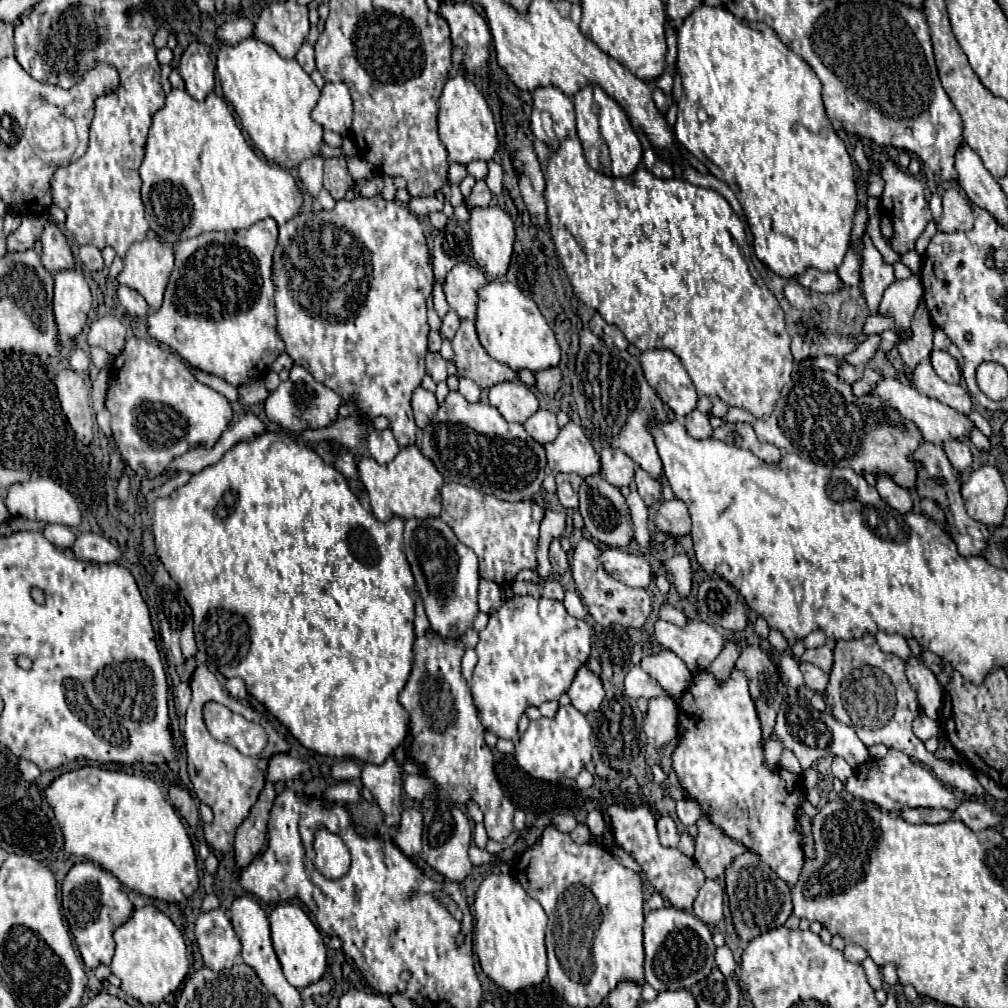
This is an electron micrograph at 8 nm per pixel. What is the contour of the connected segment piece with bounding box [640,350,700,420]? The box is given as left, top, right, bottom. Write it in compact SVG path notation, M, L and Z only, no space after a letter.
M646 350L640 356L644 376L656 390L660 400L672 408L678 420L698 406L698 392L682 366L680 358L670 350Z

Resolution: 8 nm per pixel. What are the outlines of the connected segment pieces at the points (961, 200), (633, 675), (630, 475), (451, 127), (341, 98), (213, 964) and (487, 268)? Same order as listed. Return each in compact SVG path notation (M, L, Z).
M950 188L942 196L942 220L938 224L940 232L954 232L954 230L972 230L972 208L964 192L958 188Z
M632 666L628 672L626 672L626 678L624 678L624 692L628 698L654 698L654 696L668 696L666 690L652 678L648 676L640 666Z
M608 446L602 448L600 456L602 456L604 478L616 488L630 486L630 482L634 480L634 462L624 452Z
M456 74L444 84L442 96L438 100L438 134L442 144L448 150L448 160L458 164L470 164L474 160L492 160L496 148L498 148L498 136L496 136L496 124L492 118L492 112L484 100L484 96L478 92L472 80L466 82L462 74Z
M328 82L312 110L312 120L318 122L324 130L346 136L352 130L352 119L353 102L348 86L344 82Z
M224 910L202 912L196 920L196 942L200 946L202 960L208 968L220 972L232 968L238 962L240 940L234 934L230 918Z
M500 206L470 208L468 236L478 266L488 276L502 276L512 258L512 218Z

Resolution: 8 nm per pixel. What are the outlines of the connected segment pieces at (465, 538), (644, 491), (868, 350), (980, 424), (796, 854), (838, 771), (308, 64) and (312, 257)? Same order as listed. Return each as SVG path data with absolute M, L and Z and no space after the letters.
M448 482L442 488L442 514L440 518L454 530L458 540L466 544L480 560L480 576L494 580L500 586L514 582L516 574L524 568L536 570L536 548L540 538L540 520L544 508L532 500L502 502L476 488Z
M642 468L636 470L636 486L638 486L638 492L642 496L642 500L646 502L646 506L652 506L654 502L660 500L662 496L662 486L656 478L648 476L648 472L644 472Z
M878 334L868 336L868 340L862 342L852 354L844 356L844 360L850 362L850 364L854 364L854 366L866 366L866 362L872 358L872 354L874 354L876 348L878 348L878 342L880 342L880 336L878 336Z
M971 411L967 417L973 422L974 426L978 428L985 436L992 435L992 428L988 421L978 412Z
M708 668L692 672L690 684L678 702L678 746L672 754L672 770L678 776L678 784L686 790L686 798L696 802L702 814L720 828L732 840L744 844L752 854L760 856L784 882L796 884L804 868L804 832L798 820L798 810L806 798L804 778L800 774L788 772L780 766L770 766L764 756L762 728L748 692L748 678L740 668L730 672L730 678L716 680Z
M834 758L834 762L832 762L832 776L834 778L838 778L838 780L848 780L848 776L852 776L854 772L852 772L852 768L848 766L848 762L844 760L844 758Z
M304 42L302 48L300 48L298 54L296 54L296 60L298 60L298 64L304 68L304 72L312 74L312 70L316 68L316 64L314 64L314 48L312 48L308 42Z
M380 196L374 198L354 198L352 202L348 200L338 200L334 210L310 210L310 212L300 212L286 224L288 232L288 242L278 244L274 252L274 264L272 264L272 284L276 288L274 292L274 304L276 304L276 332L286 344L286 352L294 360L294 364L304 366L314 374L314 378L328 388L332 388L338 396L344 400L356 400L360 404L360 412L368 416L368 420L374 420L378 416L384 416L390 420L390 428L398 440L398 444L410 446L416 442L416 424L414 424L414 414L412 414L412 392L420 386L424 378L424 358L428 352L428 322L426 322L426 294L432 290L432 260L430 260L430 248L426 242L426 236L422 234L418 218L402 204L402 202L386 202Z

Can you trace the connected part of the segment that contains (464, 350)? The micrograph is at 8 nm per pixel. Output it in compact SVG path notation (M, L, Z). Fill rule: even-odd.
M462 320L452 340L454 364L458 378L470 378L480 388L492 388L500 382L518 382L518 374L502 362L496 362L478 342L472 320Z

